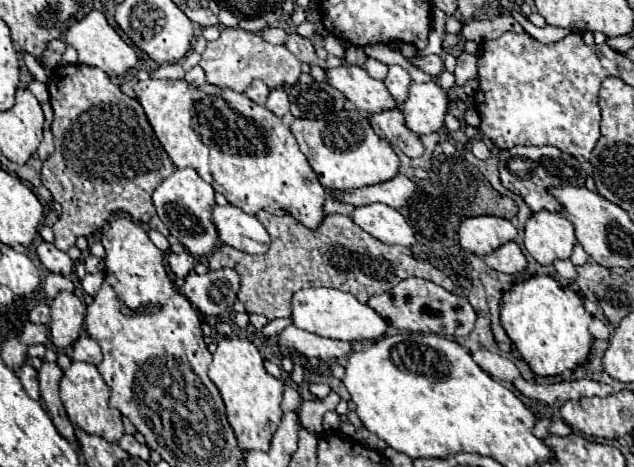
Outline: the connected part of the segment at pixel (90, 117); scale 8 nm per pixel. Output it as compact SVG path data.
M61 64L53 68L47 86L55 112L55 120L51 124L51 132L55 136L55 154L43 162L41 182L63 206L63 216L53 224L55 246L67 252L71 246L75 246L79 236L91 238L117 212L125 212L135 222L145 226L155 216L151 194L175 170L175 166L147 122L143 106L135 98L123 94L119 86L115 86L109 76L95 66Z

